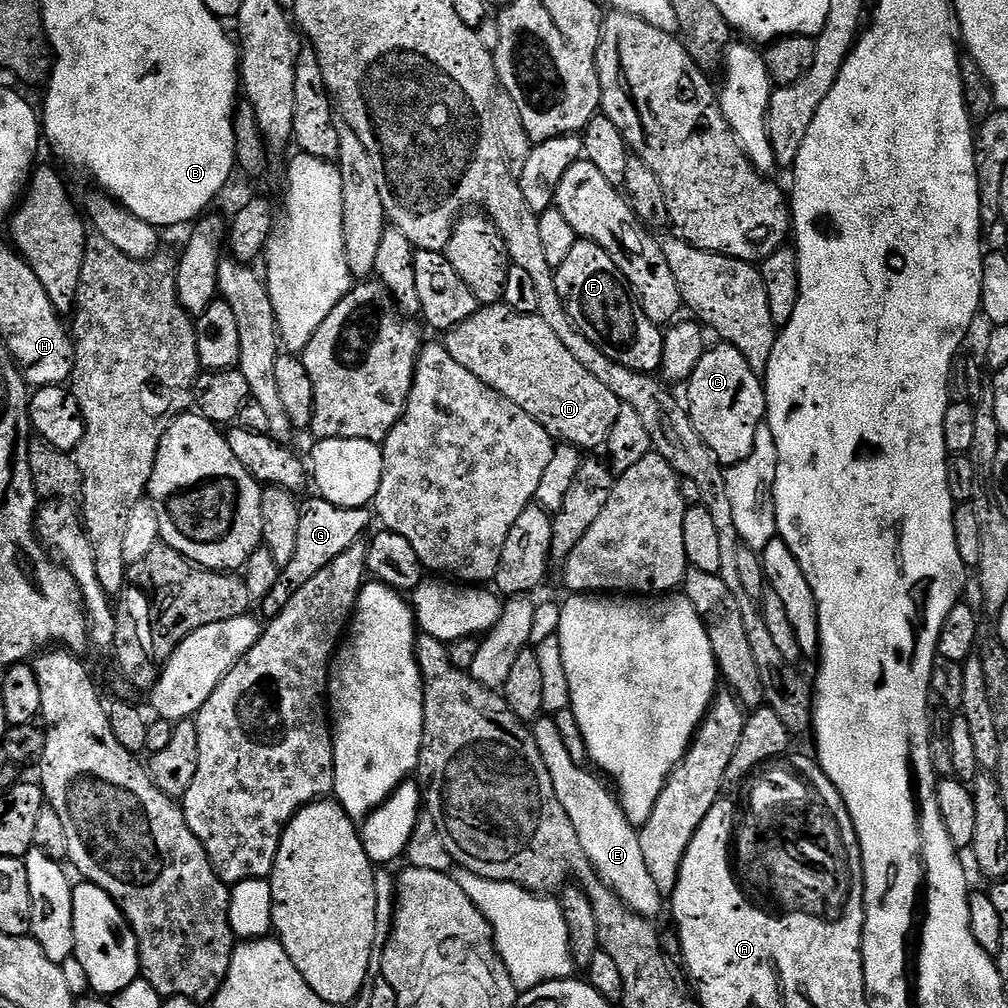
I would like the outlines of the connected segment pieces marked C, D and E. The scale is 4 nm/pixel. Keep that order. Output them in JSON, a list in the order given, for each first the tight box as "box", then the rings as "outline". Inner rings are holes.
[{"box":[686,342,768,466],"outline":[[[723,342],[717,345],[717,348],[705,350],[688,377],[686,407],[688,417],[694,422],[694,430],[698,430],[704,445],[716,455],[721,466],[731,466],[750,458],[754,450],[754,434],[758,434],[758,426],[765,423],[768,403],[761,377],[750,370],[750,362],[746,362],[734,346]]]},{"box":[442,302,621,450],"outline":[[[503,302],[498,304],[489,304],[481,307],[466,322],[458,322],[449,332],[443,333],[442,343],[448,349],[450,358],[458,362],[458,366],[470,370],[474,378],[486,382],[502,398],[510,398],[514,406],[522,406],[530,418],[534,418],[549,434],[553,441],[572,444],[575,448],[587,450],[587,448],[596,448],[607,445],[608,435],[614,426],[614,421],[618,419],[618,410],[621,402],[614,398],[614,393],[606,390],[590,370],[578,363],[578,358],[562,346],[558,339],[558,334],[546,326],[544,319],[540,315],[527,316],[518,314],[510,310]]]},{"box":[530,715,666,918],"outline":[[[541,715],[531,725],[530,731],[538,746],[538,754],[542,754],[542,762],[546,762],[550,782],[554,782],[554,794],[558,794],[558,802],[562,802],[562,810],[566,810],[566,818],[570,818],[574,834],[578,834],[578,842],[586,858],[592,863],[592,871],[631,912],[656,918],[660,907],[663,904],[665,907],[666,900],[660,895],[658,886],[654,886],[654,878],[650,878],[637,825],[628,821],[626,814],[620,809],[619,799],[599,775],[591,776],[588,768],[574,766],[551,715]]]}]

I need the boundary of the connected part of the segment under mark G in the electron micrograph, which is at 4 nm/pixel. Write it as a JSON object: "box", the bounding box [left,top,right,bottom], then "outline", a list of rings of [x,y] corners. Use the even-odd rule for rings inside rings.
{"box":[262,498,374,617],"outline":[[[319,498],[303,501],[298,518],[297,552],[283,569],[280,580],[262,601],[265,617],[277,616],[286,602],[290,602],[292,594],[302,590],[302,586],[306,586],[306,582],[310,582],[310,578],[314,578],[318,570],[326,570],[326,566],[330,566],[330,562],[338,558],[338,554],[361,543],[363,536],[360,535],[371,526],[372,520],[374,524],[373,513],[368,508],[343,508]]]}

